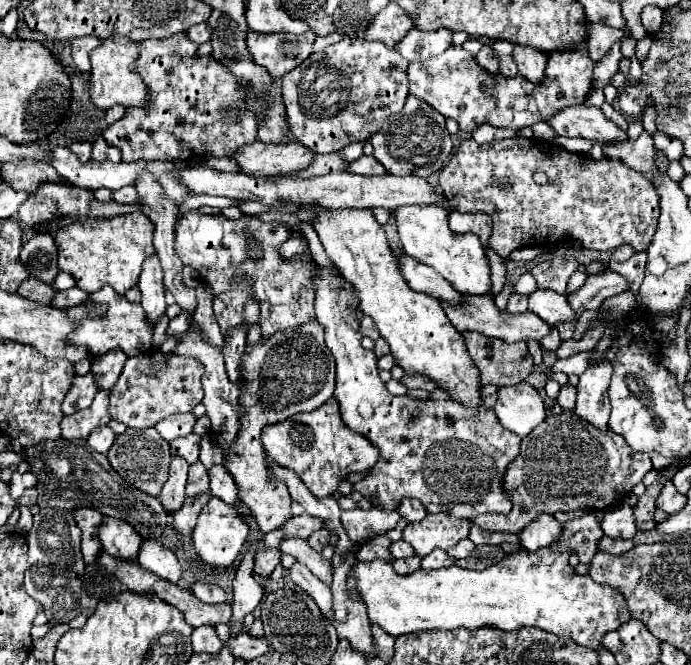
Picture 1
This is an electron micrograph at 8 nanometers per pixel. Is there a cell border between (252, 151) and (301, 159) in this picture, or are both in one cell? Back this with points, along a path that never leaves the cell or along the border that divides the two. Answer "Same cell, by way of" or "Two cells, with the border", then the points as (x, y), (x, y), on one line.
Same cell, by way of (277, 160)

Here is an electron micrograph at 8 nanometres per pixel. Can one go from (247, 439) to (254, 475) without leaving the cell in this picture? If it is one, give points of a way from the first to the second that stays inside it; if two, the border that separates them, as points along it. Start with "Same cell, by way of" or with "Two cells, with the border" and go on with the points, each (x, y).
Same cell, by way of (248, 458), (255, 474)

